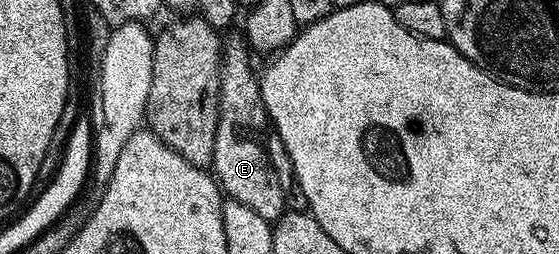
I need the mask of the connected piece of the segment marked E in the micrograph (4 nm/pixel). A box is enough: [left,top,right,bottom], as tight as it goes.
[211,35,287,222]

